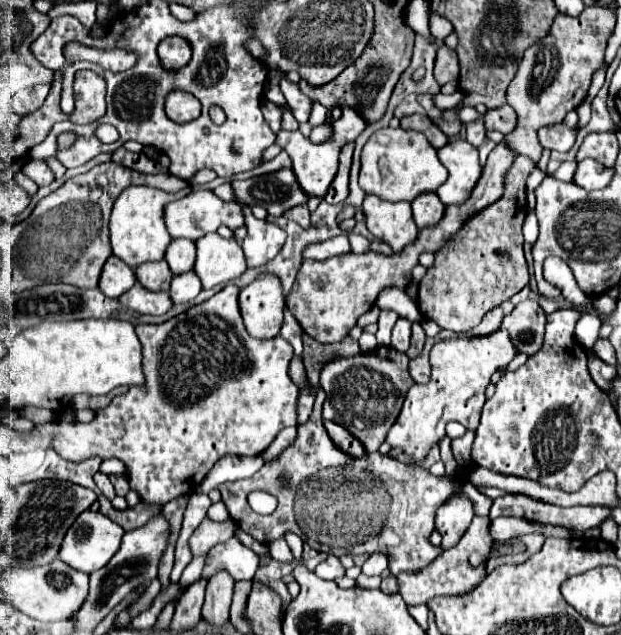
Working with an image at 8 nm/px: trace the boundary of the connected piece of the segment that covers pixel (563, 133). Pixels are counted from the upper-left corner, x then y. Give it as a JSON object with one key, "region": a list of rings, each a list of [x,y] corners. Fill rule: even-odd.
{"region":[[[572,110],[566,114],[566,118],[560,124],[540,128],[538,140],[540,140],[542,148],[568,152],[576,140],[576,124],[578,124],[578,114],[576,114],[576,110]]]}

